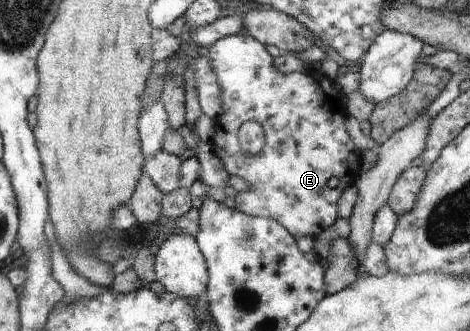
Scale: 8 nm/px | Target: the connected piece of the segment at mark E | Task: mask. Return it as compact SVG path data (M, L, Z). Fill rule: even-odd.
M246 33L224 36L206 52L221 89L223 105L223 112L213 120L215 134L211 147L229 175L244 178L251 187L236 194L234 209L249 216L276 220L295 238L315 239L339 218L337 201L346 187L356 184L361 172L360 151L346 129L346 120L350 117L347 94L338 82L326 76L316 79L303 72L279 72L264 44ZM248 120L260 123L265 133L264 145L255 154L243 154L237 138L239 127Z

